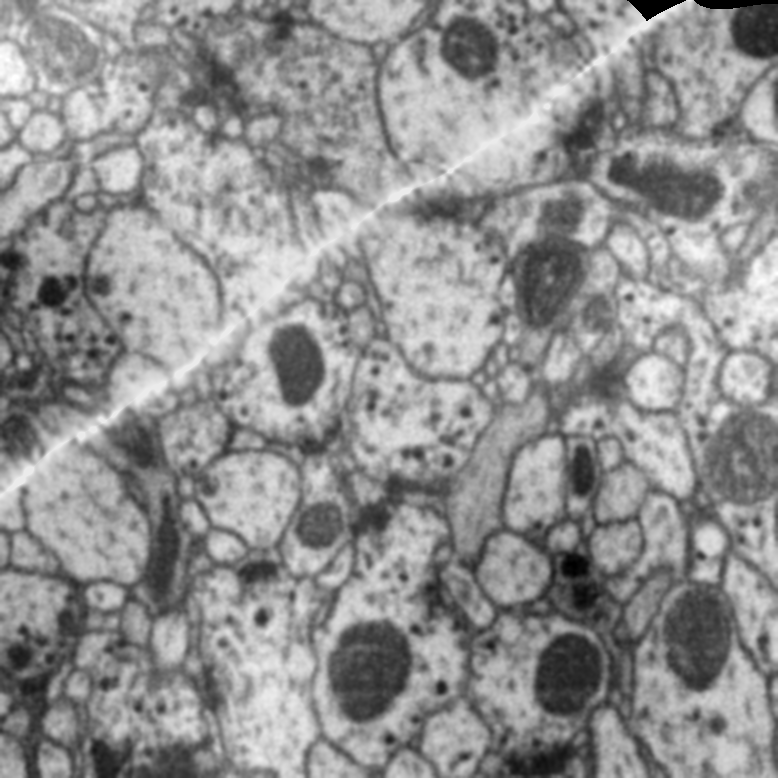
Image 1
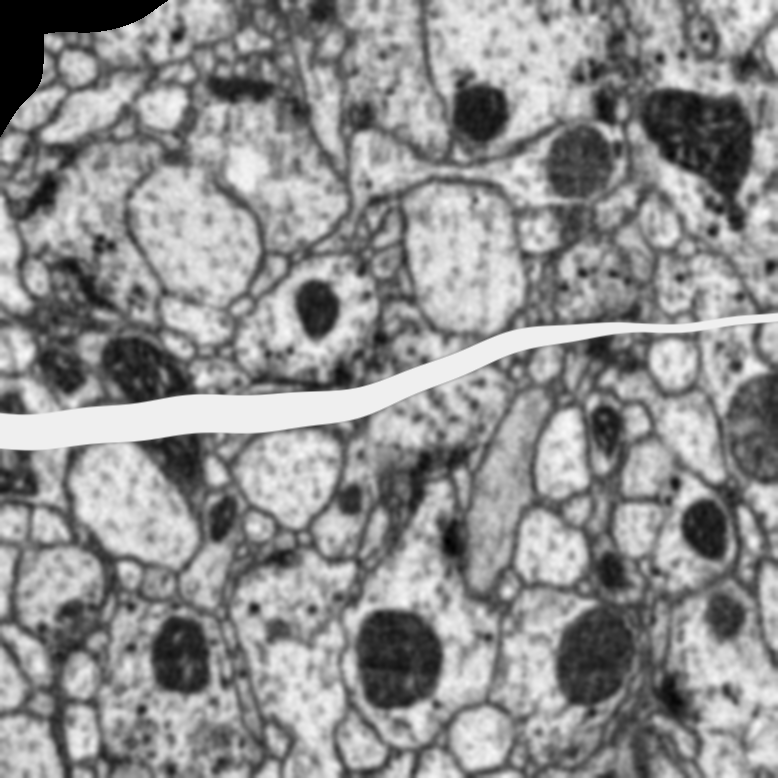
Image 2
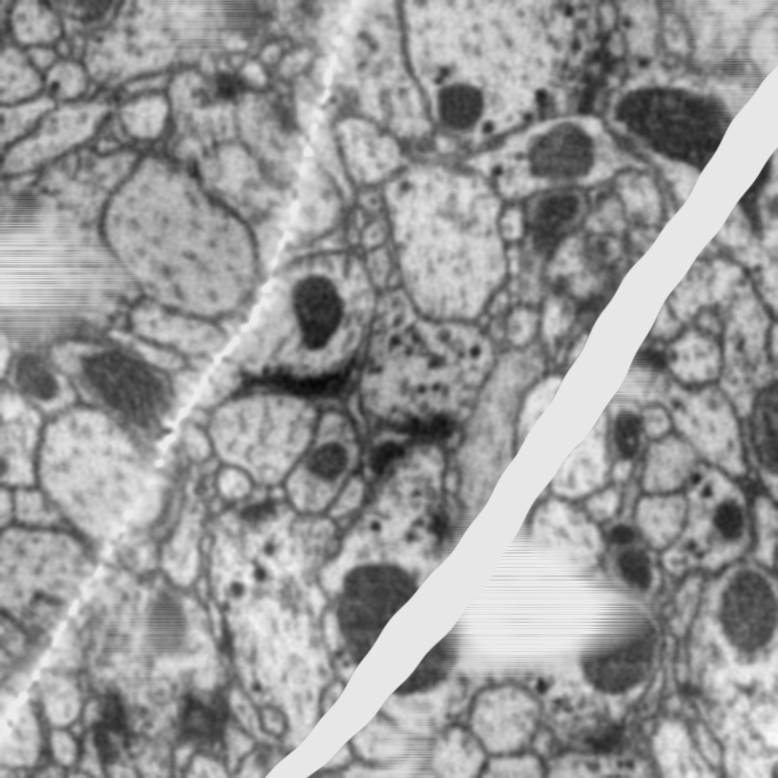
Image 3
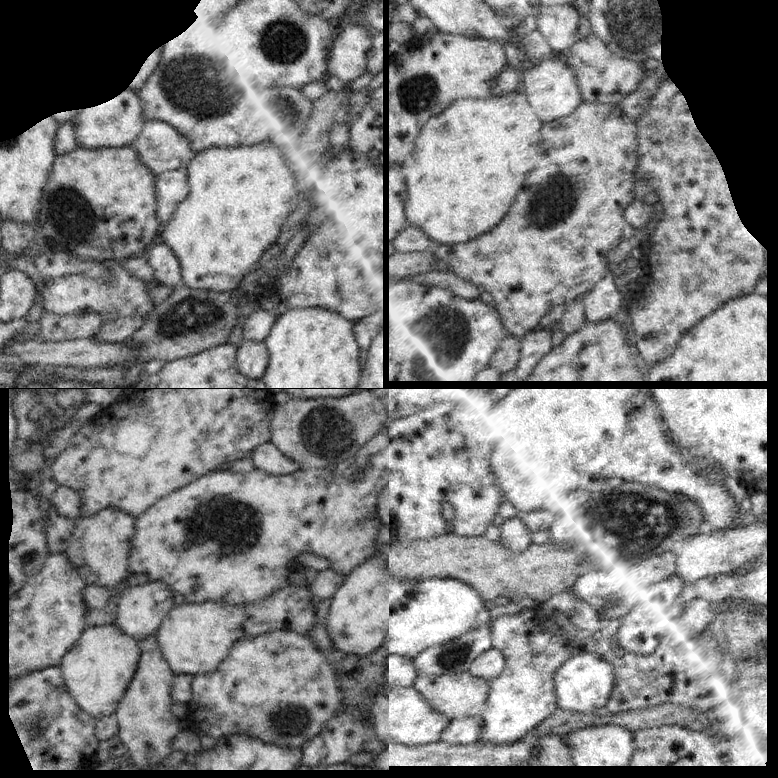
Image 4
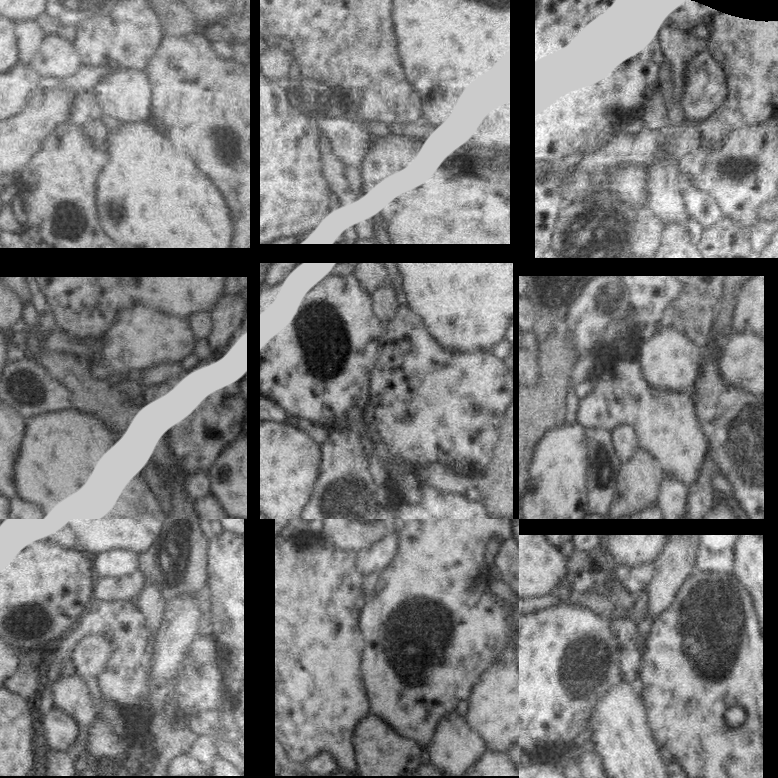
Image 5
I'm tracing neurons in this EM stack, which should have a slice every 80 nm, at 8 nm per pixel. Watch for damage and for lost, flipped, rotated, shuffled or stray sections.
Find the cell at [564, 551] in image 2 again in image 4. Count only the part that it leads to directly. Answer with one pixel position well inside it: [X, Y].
[363, 610]

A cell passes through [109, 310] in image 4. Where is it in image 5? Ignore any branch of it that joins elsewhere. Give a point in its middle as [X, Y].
[93, 654]

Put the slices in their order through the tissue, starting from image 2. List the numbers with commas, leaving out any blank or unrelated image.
2, 3, 1, 5, 4

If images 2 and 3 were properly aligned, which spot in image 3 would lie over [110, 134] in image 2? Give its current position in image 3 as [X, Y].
[96, 144]

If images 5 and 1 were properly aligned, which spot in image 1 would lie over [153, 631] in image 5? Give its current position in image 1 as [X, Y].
[140, 665]

